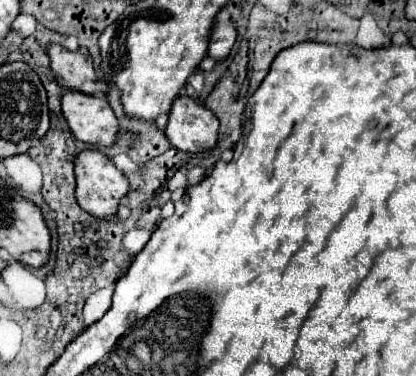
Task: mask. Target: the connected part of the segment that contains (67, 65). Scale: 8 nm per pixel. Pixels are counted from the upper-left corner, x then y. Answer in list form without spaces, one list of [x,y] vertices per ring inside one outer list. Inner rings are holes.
[[[51,44],[47,52],[51,60],[51,70],[61,88],[79,90],[85,94],[95,94],[95,92],[105,94],[107,92],[107,84],[97,80],[95,76],[93,62],[91,62],[87,48],[79,48],[71,52],[59,44]]]

